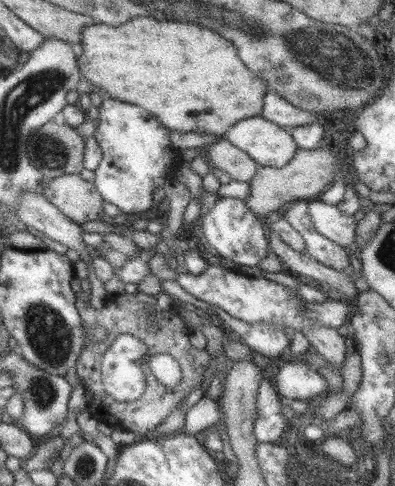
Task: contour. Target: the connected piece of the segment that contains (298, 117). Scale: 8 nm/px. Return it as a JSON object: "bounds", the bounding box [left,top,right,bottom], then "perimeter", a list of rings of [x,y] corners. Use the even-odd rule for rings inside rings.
{"bounds":[258,90,317,130],"perimeter":[[[268,90],[263,95],[263,105],[258,115],[288,130],[317,120],[317,115],[307,113],[307,110],[296,108],[277,92],[271,90]]]}

